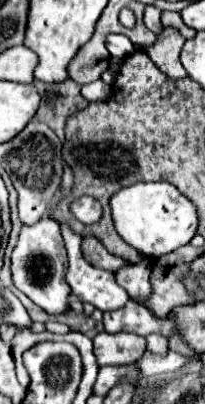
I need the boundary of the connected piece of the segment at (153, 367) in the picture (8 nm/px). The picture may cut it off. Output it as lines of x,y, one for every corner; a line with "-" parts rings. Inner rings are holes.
145,352
143,358
137,362
137,366
141,368
145,378
153,378
153,376
159,376
159,374
175,372
183,364
185,364
185,358
181,354
175,354
175,352
167,352
167,356
153,356
153,354

